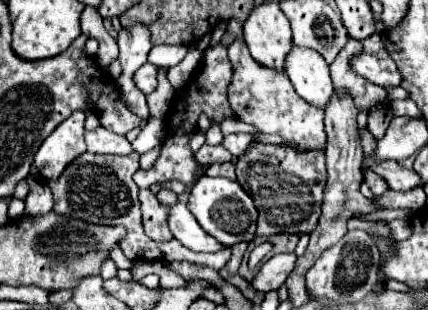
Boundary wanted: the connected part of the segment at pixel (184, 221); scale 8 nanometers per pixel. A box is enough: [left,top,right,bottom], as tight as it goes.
[169,194,225,252]

